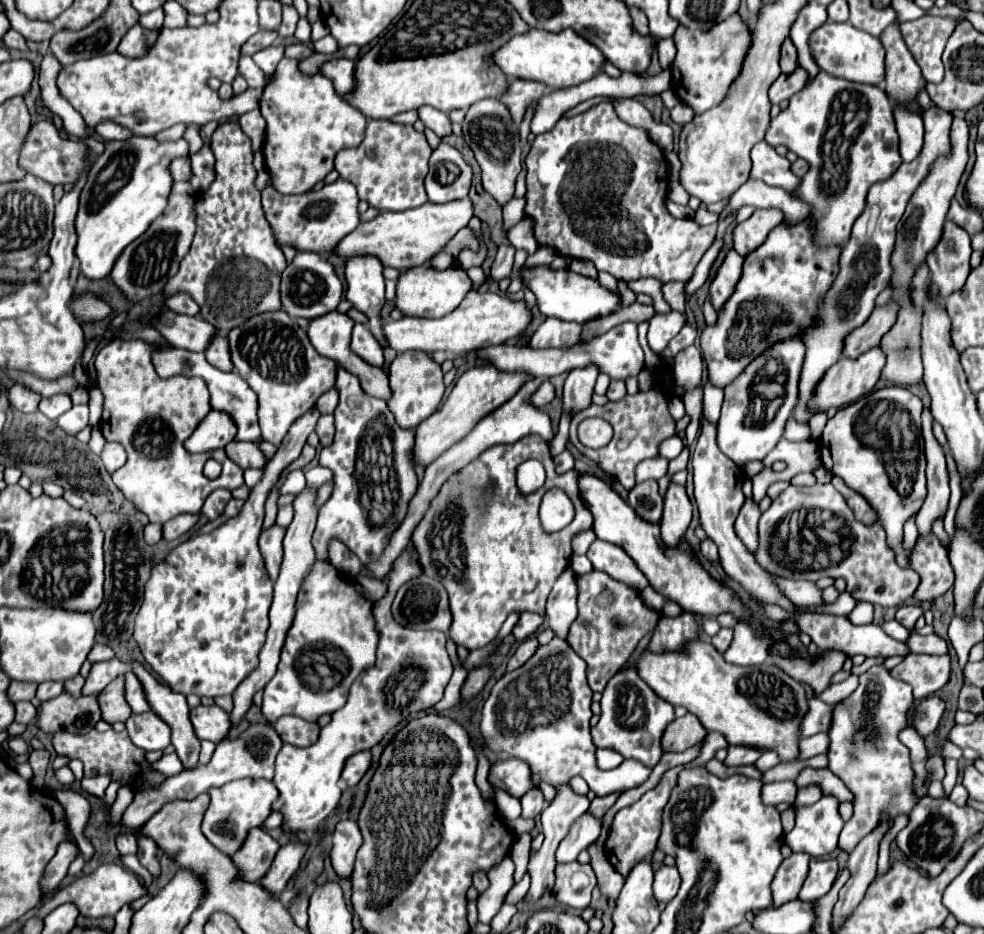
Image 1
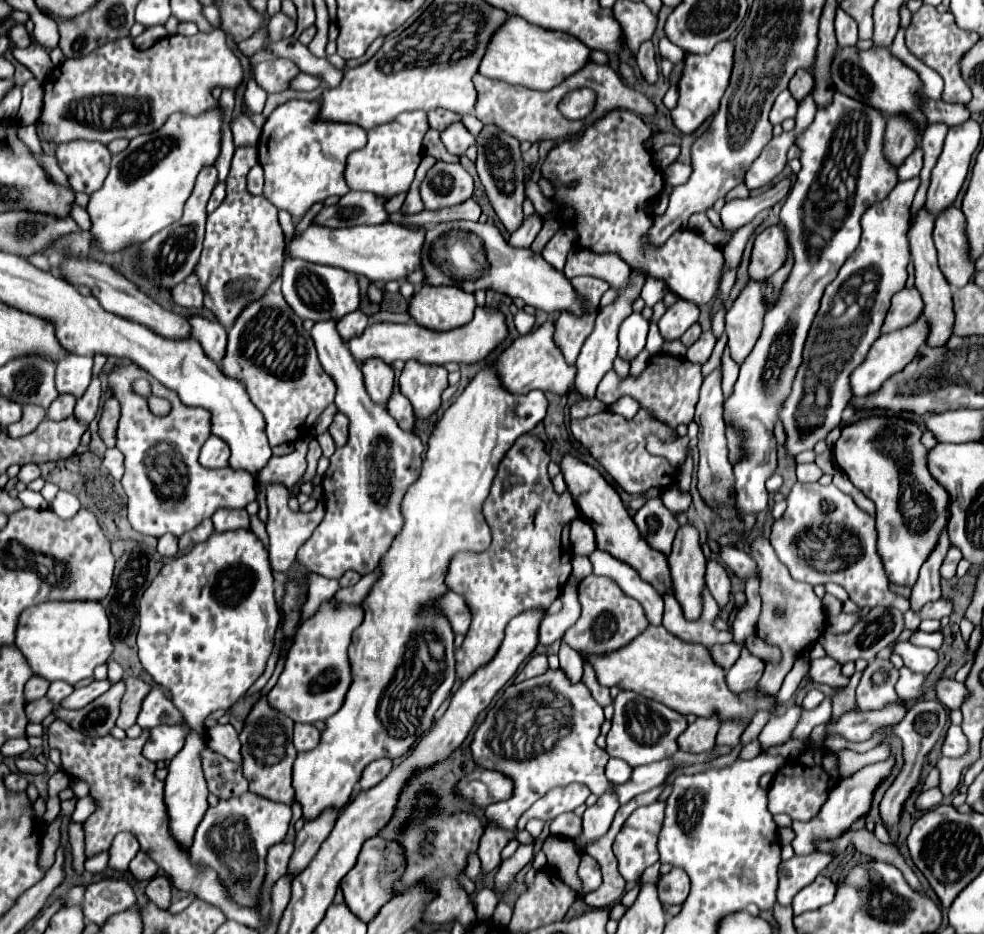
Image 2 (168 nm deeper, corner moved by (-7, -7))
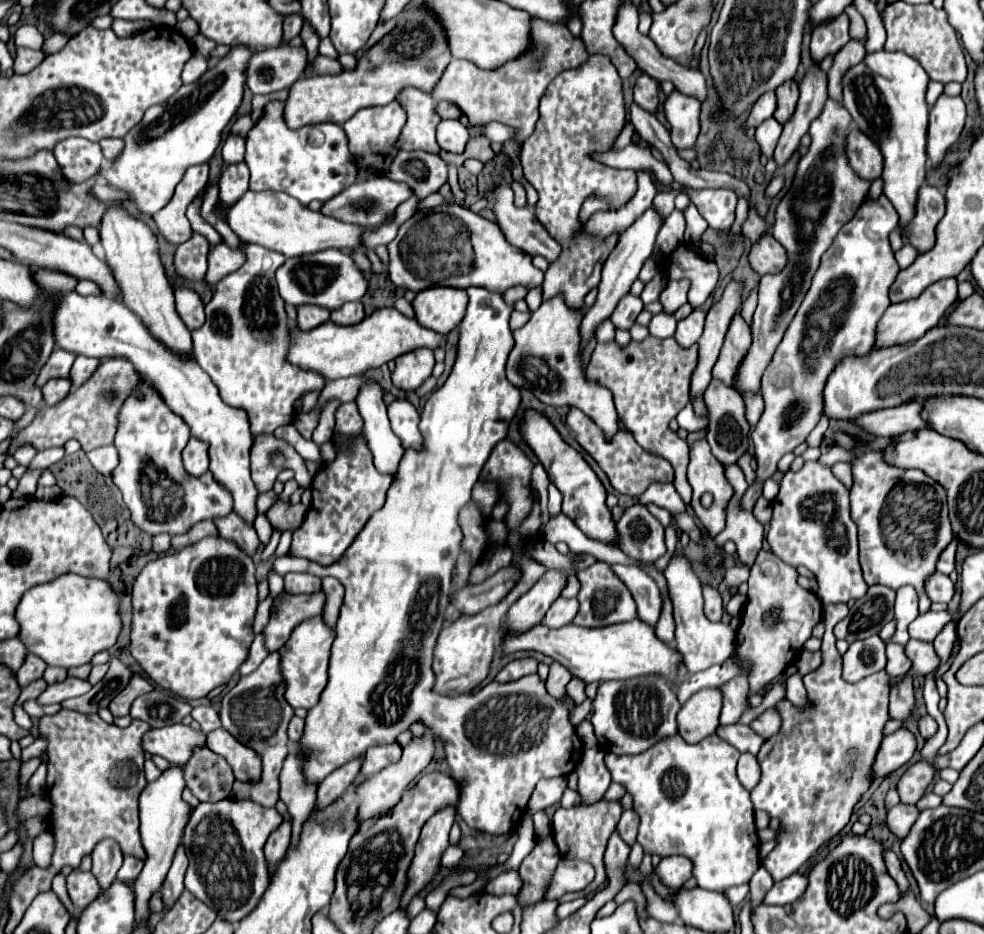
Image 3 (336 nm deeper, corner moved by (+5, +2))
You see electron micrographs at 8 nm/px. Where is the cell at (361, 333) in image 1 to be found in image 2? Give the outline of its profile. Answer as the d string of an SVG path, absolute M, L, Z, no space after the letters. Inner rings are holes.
M373 360L373 362L365 362L361 370L363 370L363 382L369 398L375 404L385 406L393 394L393 368L385 366L385 362Z

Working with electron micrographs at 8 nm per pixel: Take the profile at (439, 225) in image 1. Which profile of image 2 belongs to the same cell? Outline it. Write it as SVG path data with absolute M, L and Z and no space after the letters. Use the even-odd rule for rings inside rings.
M385 222L381 226L353 226L353 228L325 228L311 224L303 232L293 232L291 240L285 244L285 254L289 258L301 258L313 264L329 264L353 274L363 274L373 282L403 280L409 272L417 268L417 250L425 240L425 230L409 230L407 226Z

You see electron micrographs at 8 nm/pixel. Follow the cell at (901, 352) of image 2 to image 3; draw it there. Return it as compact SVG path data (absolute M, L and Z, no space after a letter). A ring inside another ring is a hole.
M949 277L949 279L941 279L929 285L917 299L889 305L889 309L883 313L881 321L877 323L877 345L873 345L873 349L883 349L889 345L903 345L903 343L923 337L925 331L933 329L939 323L939 317L945 313L949 305L953 305L955 299L957 299L957 279Z

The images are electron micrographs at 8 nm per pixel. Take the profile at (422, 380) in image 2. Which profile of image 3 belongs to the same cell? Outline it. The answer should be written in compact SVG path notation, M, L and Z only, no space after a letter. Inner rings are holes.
M415 349L395 359L395 371L391 373L391 381L401 391L417 391L429 377L435 365L431 349Z

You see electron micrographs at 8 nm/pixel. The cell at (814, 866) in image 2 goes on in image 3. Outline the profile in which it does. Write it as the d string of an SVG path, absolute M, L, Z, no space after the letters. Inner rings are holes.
M833 603L833 605L823 607L823 623L825 623L825 635L823 635L823 645L821 645L823 663L817 671L805 675L809 703L803 709L797 709L789 701L779 701L777 707L783 717L781 731L773 735L771 739L767 739L757 755L759 765L761 765L761 779L751 791L753 807L763 809L773 817L779 817L785 829L785 833L779 837L777 847L763 859L763 867L771 873L773 881L781 881L789 877L791 873L795 873L801 865L809 861L809 857L819 847L831 841L849 823L855 803L869 789L871 763L883 739L883 725L889 719L887 715L889 675L885 671L865 677L861 683L847 683L841 677L841 655L835 647L833 627L845 617L847 617L845 603Z

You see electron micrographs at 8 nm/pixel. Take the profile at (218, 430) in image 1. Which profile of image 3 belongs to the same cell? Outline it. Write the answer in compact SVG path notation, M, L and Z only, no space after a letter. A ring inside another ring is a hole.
M197 437L189 439L187 447L183 449L183 465L189 475L199 477L209 469L207 451L209 451L209 447L205 445L205 441L197 441Z

